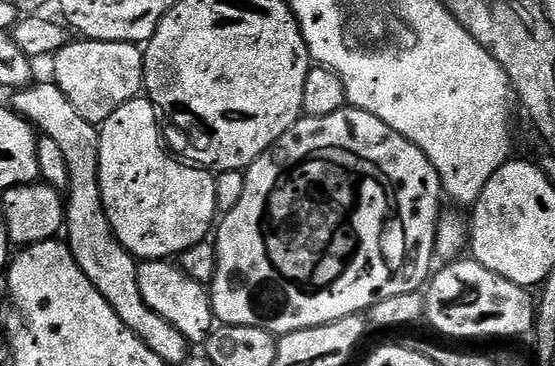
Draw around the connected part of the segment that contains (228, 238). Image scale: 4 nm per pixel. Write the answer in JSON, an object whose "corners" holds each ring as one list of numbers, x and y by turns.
{"corners":[[347,106,336,110,336,114,328,114,328,118,302,116,270,149,260,154,260,158,256,158,256,162,245,169,245,174,244,194,240,203,221,217,216,228,218,273,208,287,214,319,219,325,256,326,260,330,273,332,275,337,287,336,289,332,296,330,308,330,312,326,331,324,340,318,369,313,376,302,384,302,384,298,392,298,396,294,417,292,427,283,432,272,430,263,435,263,436,260,434,243,438,217,444,211,442,179,440,174,436,174,436,166,428,162,420,146,408,142,404,134,396,134,392,126,384,126,384,122,376,118,376,114]]}

